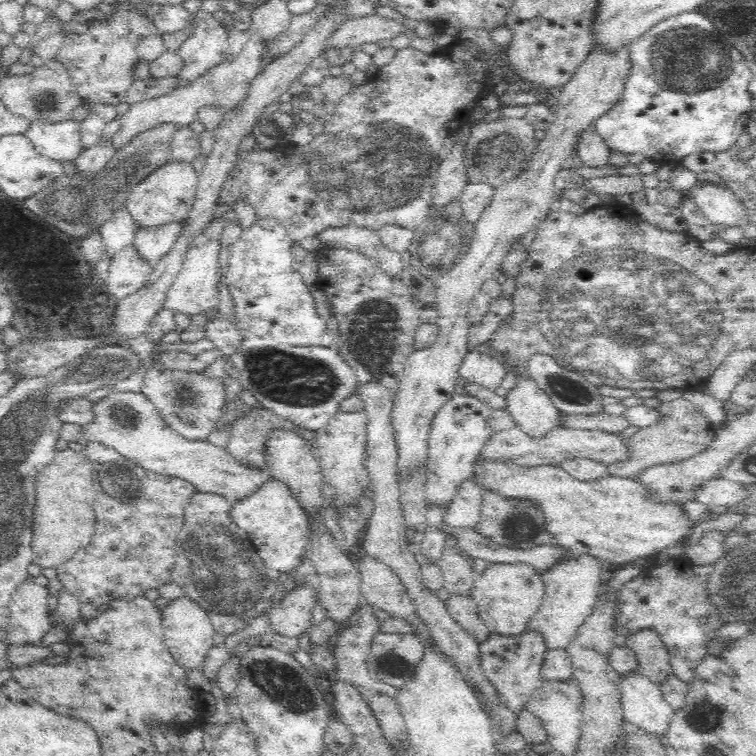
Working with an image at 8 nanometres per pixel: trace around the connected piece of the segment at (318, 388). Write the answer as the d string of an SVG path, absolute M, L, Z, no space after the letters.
M258 219L251 224L249 229L241 232L239 238L230 247L228 266L226 268L227 273L225 274L224 281L232 296L232 302L234 307L232 308L232 314L234 314L234 327L238 333L240 333L240 342L237 343L236 348L232 354L228 355L228 358L233 362L233 368L236 376L238 377L241 385L244 389L250 390L252 394L258 399L258 402L262 406L269 408L272 412L279 414L282 418L295 422L298 426L306 426L308 428L321 429L326 426L336 413L339 411L338 404L340 400L344 400L346 396L354 393L356 390L356 373L354 369L343 359L341 354L336 354L336 346L320 346L320 338L314 336L312 330L322 330L326 328L326 320L318 314L316 309L316 302L310 293L310 286L307 285L300 271L292 268L292 263L295 259L292 256L292 247L294 241L286 233L286 229L280 225L280 223L268 219Z

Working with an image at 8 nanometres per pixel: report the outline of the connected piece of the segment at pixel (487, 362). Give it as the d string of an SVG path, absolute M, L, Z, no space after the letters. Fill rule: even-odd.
M472 350L460 358L457 371L458 376L462 376L467 382L483 384L494 390L501 386L504 376L509 370L487 353Z

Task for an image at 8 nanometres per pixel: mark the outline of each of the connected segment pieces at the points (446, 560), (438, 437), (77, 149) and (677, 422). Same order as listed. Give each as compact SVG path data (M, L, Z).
M447 543L436 562L445 577L443 588L450 595L459 594L468 596L471 593L476 576L471 564L466 561L466 556L459 551L455 543Z
M452 394L452 398L448 398L444 402L444 406L440 406L440 410L436 410L429 434L429 455L427 456L428 480L426 484L427 502L428 504L448 504L452 496L456 493L458 486L474 474L474 466L477 462L485 443L489 440L493 428L489 425L492 418L493 407L490 402L486 402L476 394Z
M34 119L24 128L24 136L34 148L44 156L58 162L73 161L84 149L80 145L80 127L73 119L60 119L52 122Z
M688 397L661 402L656 408L658 420L639 428L638 432L626 440L627 456L620 461L608 465L610 475L618 477L636 478L643 470L660 466L660 464L674 464L690 459L707 450L715 440L719 426L714 425Z

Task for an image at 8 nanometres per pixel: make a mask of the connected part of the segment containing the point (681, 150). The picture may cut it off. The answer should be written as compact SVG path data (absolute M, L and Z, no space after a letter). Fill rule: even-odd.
M693 10L658 22L636 41L631 57L633 71L626 79L622 101L594 122L609 149L643 154L659 166L679 163L700 151L728 152L750 120L754 98L748 92L748 83L754 74L740 52L716 32L706 15ZM712 42L716 42L716 55L708 50L707 45Z

